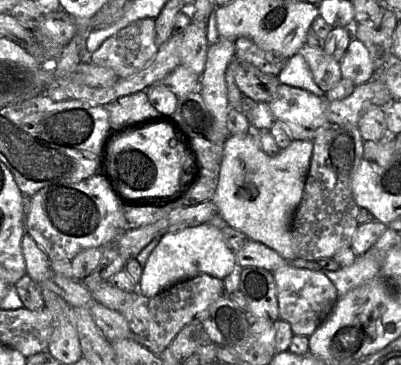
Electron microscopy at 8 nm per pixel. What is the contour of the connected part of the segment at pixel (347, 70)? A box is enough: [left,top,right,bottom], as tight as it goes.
[340,35,374,86]

